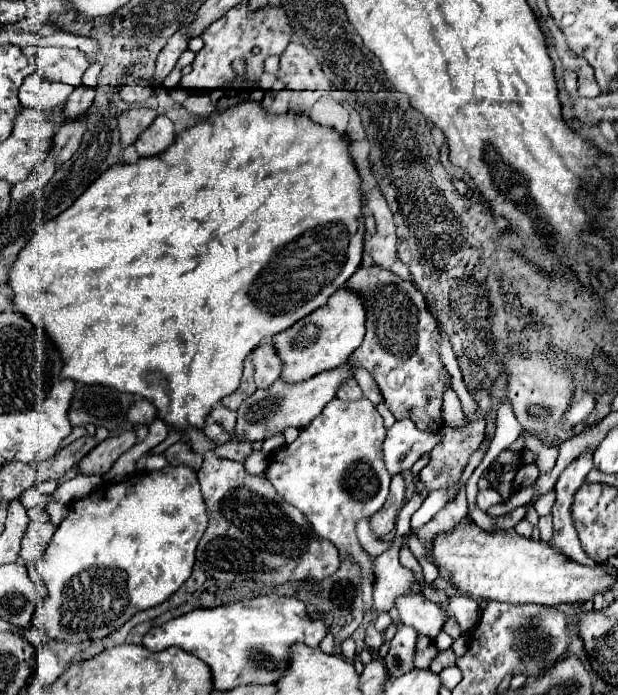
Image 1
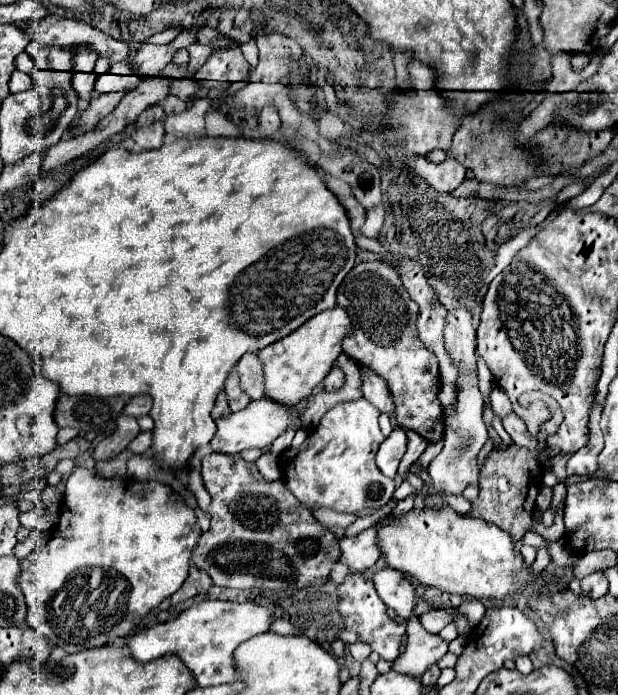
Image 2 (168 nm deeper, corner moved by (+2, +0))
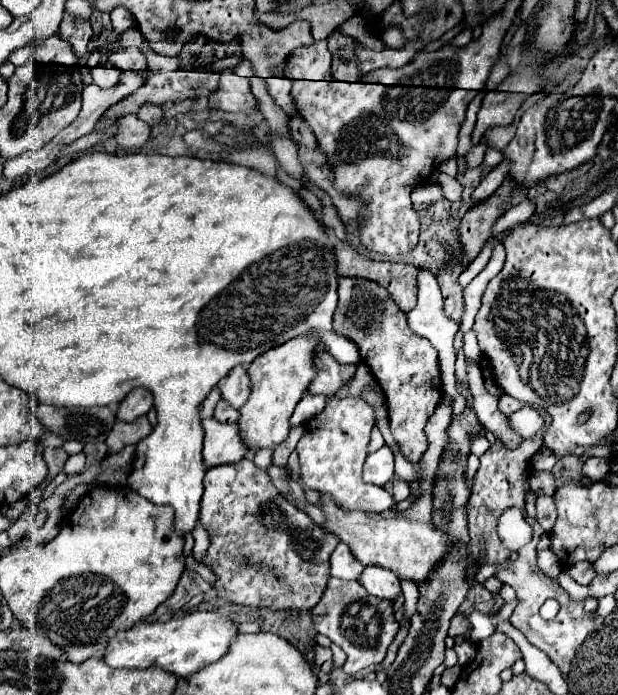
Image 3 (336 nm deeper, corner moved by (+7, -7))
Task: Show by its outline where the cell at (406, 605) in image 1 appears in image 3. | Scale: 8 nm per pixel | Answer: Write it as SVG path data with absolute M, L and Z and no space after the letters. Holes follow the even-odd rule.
M366 567L360 577L360 583L364 585L364 589L370 591L370 595L378 599L396 601L402 593L398 577L390 573L390 569L382 569L382 567Z

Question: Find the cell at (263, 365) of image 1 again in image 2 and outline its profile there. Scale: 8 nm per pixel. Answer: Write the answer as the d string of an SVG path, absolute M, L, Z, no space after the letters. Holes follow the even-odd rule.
M251 352L243 354L243 358L237 362L235 370L239 374L241 390L247 392L247 396L251 400L263 398L263 368L261 368L257 354L251 354Z

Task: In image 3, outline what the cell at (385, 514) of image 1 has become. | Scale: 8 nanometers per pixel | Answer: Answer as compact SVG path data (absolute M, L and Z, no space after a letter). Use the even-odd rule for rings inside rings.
M340 543L330 557L330 569L332 569L332 577L358 581L364 571L364 565L352 555L346 543Z

